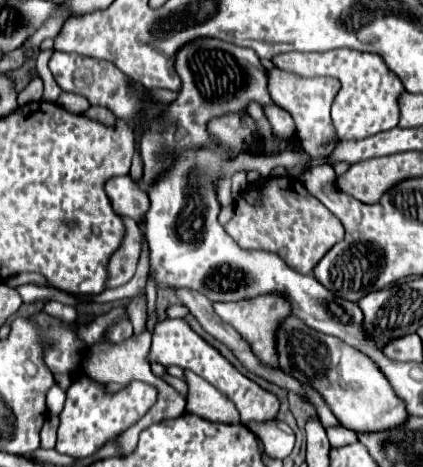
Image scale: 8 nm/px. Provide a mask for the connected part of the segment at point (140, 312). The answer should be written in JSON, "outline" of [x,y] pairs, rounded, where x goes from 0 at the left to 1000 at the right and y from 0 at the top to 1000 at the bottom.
{"outline":[[[322,636],[303,649],[303,675],[317,696],[317,717],[336,713],[345,704],[345,645],[336,636]]]}

